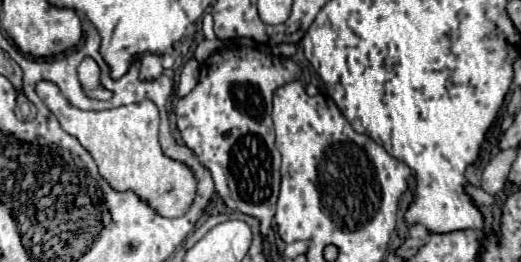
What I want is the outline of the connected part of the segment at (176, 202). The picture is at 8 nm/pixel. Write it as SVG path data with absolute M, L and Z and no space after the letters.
M49 80L37 84L37 96L47 104L47 108L57 116L65 132L75 136L81 146L93 156L99 168L99 176L113 190L133 190L143 202L147 202L159 216L177 218L183 216L195 196L197 180L193 172L167 156L163 156L157 130L159 130L159 110L151 100L111 108L111 110L79 110L75 108Z

